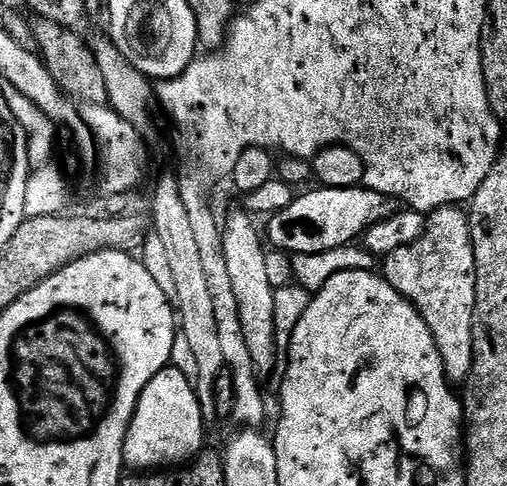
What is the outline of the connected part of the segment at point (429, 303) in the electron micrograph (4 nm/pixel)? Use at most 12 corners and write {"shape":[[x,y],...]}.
{"shape":[[429,214],[380,273],[428,325],[446,380],[474,358],[469,216]]}

